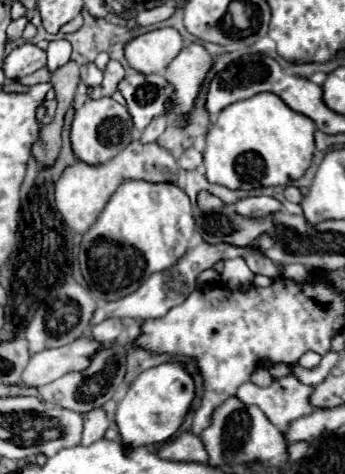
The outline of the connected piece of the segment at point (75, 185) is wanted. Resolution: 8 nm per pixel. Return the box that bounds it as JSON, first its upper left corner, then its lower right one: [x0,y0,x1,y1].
[56,140,176,234]

